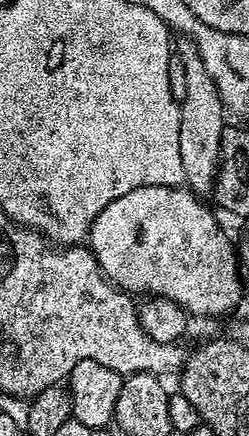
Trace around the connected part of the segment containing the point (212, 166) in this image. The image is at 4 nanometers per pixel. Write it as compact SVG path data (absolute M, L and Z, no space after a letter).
M178 38L175 55L182 59L187 90L180 101L181 120L179 121L179 157L183 161L184 186L198 197L209 197L217 181L217 170L221 164L221 138L227 126L227 108L219 97L219 89L199 57L199 49L192 39Z

